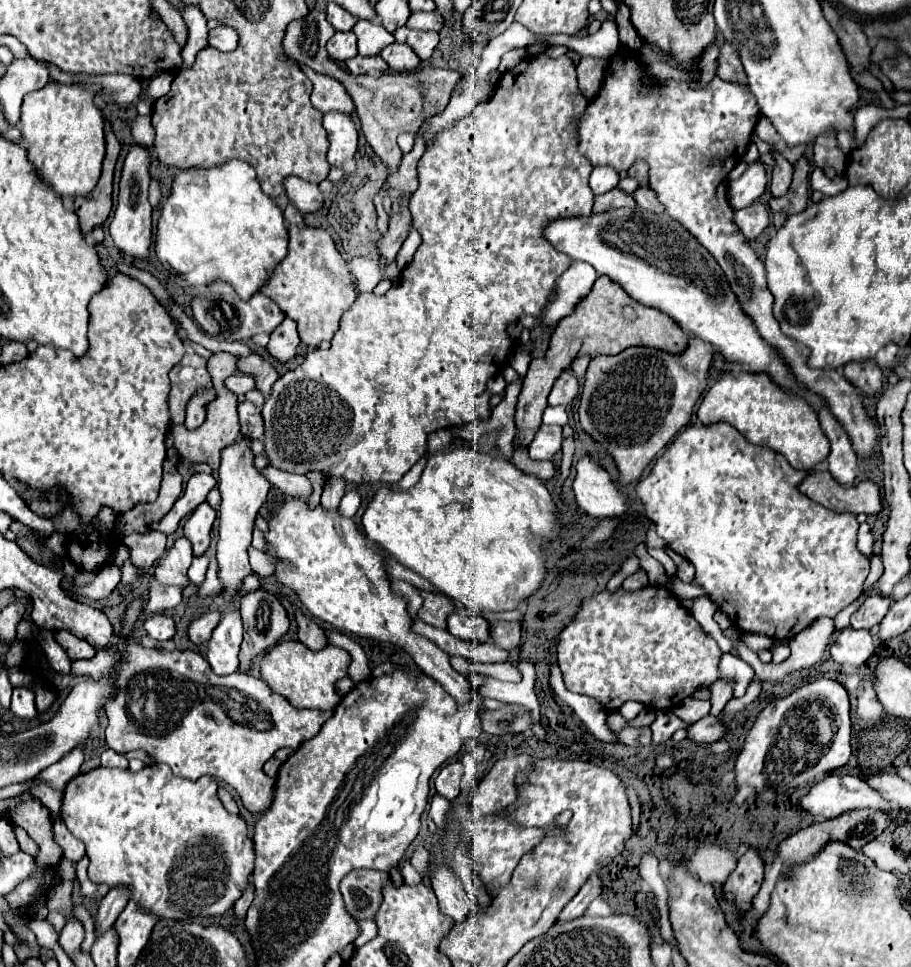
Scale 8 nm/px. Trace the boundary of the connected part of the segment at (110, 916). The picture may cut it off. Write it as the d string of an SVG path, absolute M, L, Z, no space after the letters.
M110 889L108 895L100 901L100 907L98 907L98 913L96 913L96 919L94 919L94 927L100 929L100 931L106 931L114 925L116 917L122 913L122 909L126 907L130 899L130 893L128 889Z

